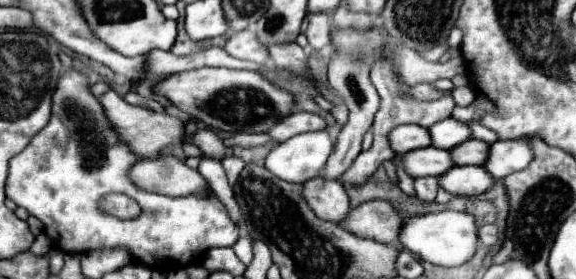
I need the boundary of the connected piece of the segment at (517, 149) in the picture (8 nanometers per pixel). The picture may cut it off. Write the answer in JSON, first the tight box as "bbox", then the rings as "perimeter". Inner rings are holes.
{"bbox":[484,135,534,179],"perimeter":[[[522,135],[516,139],[496,141],[490,149],[488,163],[484,165],[496,179],[504,179],[510,173],[522,171],[534,159],[534,149],[530,145],[530,137]]]}

